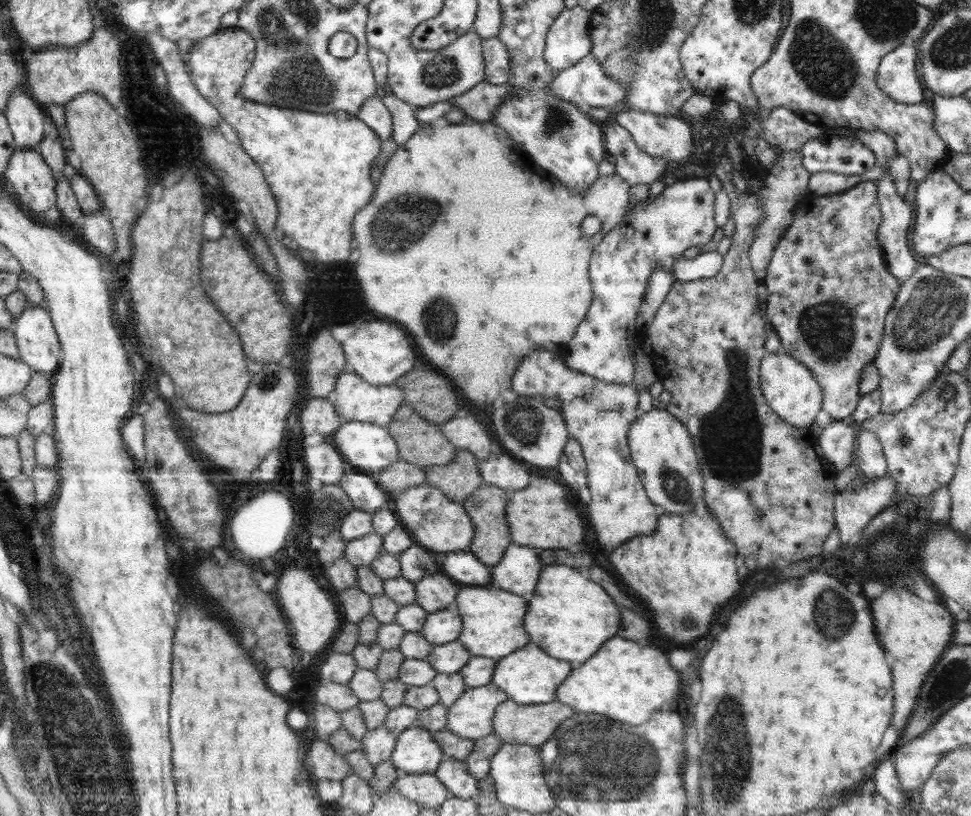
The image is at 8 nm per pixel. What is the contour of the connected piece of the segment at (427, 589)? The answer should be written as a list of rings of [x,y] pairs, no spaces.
[[[442,572],[421,578],[415,583],[415,604],[431,613],[453,606],[462,585]]]

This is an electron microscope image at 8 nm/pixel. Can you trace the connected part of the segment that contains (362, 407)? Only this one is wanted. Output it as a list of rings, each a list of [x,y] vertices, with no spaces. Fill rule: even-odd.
[[[349,369],[342,371],[336,379],[332,403],[336,412],[347,421],[365,422],[386,427],[393,419],[399,406],[405,404],[404,392],[395,384],[373,385],[368,384],[361,376]]]

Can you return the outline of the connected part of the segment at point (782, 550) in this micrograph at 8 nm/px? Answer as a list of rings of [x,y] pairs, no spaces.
[[[720,160],[714,174],[720,180],[723,189],[727,192],[731,200],[731,216],[734,218],[736,226],[734,226],[734,234],[732,235],[732,244],[730,250],[723,257],[723,263],[718,274],[712,278],[700,279],[690,282],[675,281],[672,290],[666,295],[664,302],[656,311],[655,317],[651,324],[647,327],[646,336],[651,340],[653,349],[651,351],[651,361],[656,365],[659,381],[662,382],[663,390],[668,390],[672,394],[671,401],[665,408],[672,413],[687,429],[692,439],[694,450],[700,463],[702,478],[704,479],[703,490],[705,490],[704,500],[706,507],[713,512],[715,519],[721,523],[723,533],[734,543],[737,554],[743,556],[743,562],[749,570],[756,568],[768,568],[774,566],[780,558],[786,562],[798,562],[798,560],[809,560],[817,562],[818,556],[822,553],[824,541],[828,538],[831,530],[835,528],[835,516],[833,510],[834,499],[838,493],[834,487],[834,479],[838,474],[837,468],[824,456],[823,450],[818,448],[819,432],[814,430],[814,426],[806,428],[798,428],[783,421],[770,407],[762,394],[759,382],[759,368],[761,360],[768,354],[764,348],[765,330],[767,322],[762,320],[762,314],[758,308],[757,290],[761,280],[756,278],[754,269],[751,267],[748,251],[754,244],[756,238],[756,229],[759,227],[760,221],[763,219],[763,206],[761,200],[749,189],[746,189],[742,195],[734,191],[734,186],[730,184],[730,172],[724,166],[724,162]]]

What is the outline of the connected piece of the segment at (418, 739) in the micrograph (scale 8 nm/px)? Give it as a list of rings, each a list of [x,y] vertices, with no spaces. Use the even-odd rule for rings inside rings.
[[[411,726],[398,735],[390,760],[403,774],[433,774],[443,758],[442,748],[432,739],[432,733]]]

